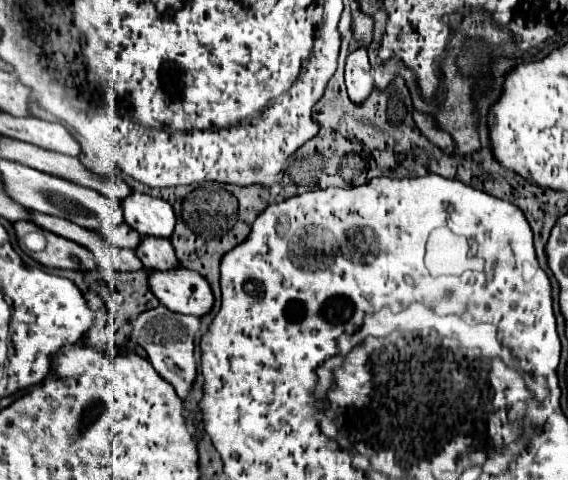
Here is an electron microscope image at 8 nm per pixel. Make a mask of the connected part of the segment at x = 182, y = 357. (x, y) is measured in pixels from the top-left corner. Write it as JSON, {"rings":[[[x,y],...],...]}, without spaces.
{"rings":[[[159,304],[157,308],[145,310],[145,312],[137,314],[135,318],[131,318],[129,326],[131,326],[133,338],[147,352],[153,368],[157,368],[159,374],[169,384],[173,384],[175,392],[181,398],[185,398],[187,390],[189,390],[189,386],[191,386],[191,382],[195,380],[195,374],[197,374],[197,366],[195,366],[195,358],[193,358],[193,340],[195,340],[195,334],[199,332],[199,318],[189,316],[189,314],[173,312],[167,306]]]}

